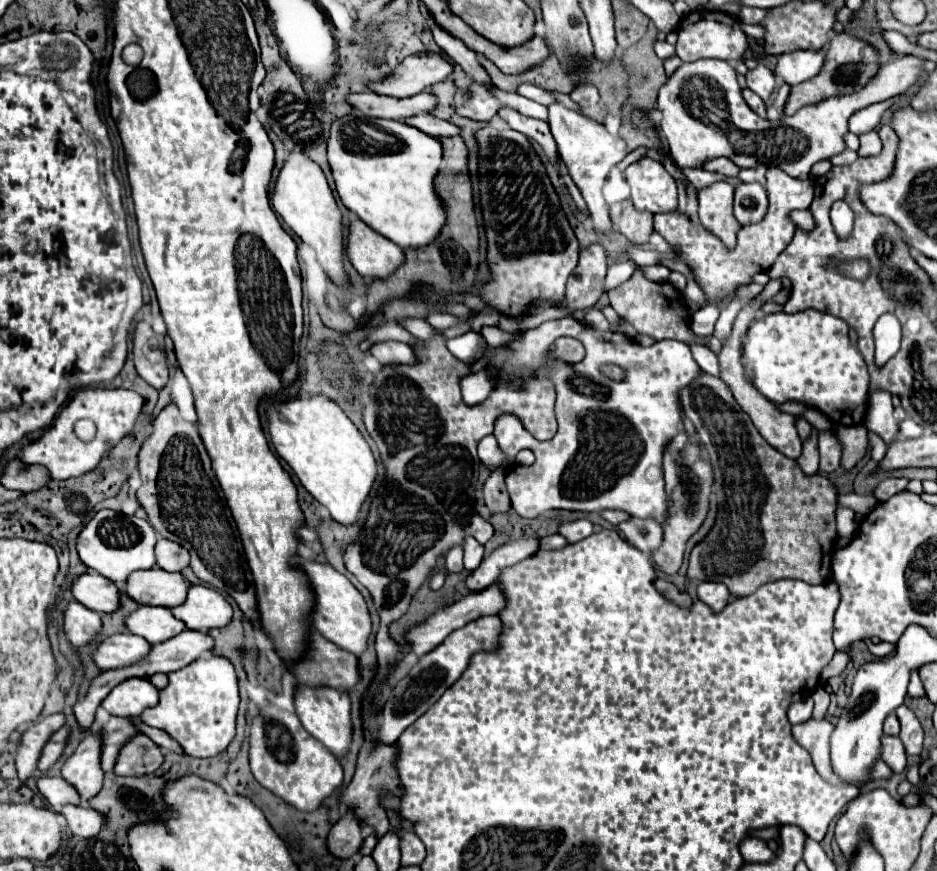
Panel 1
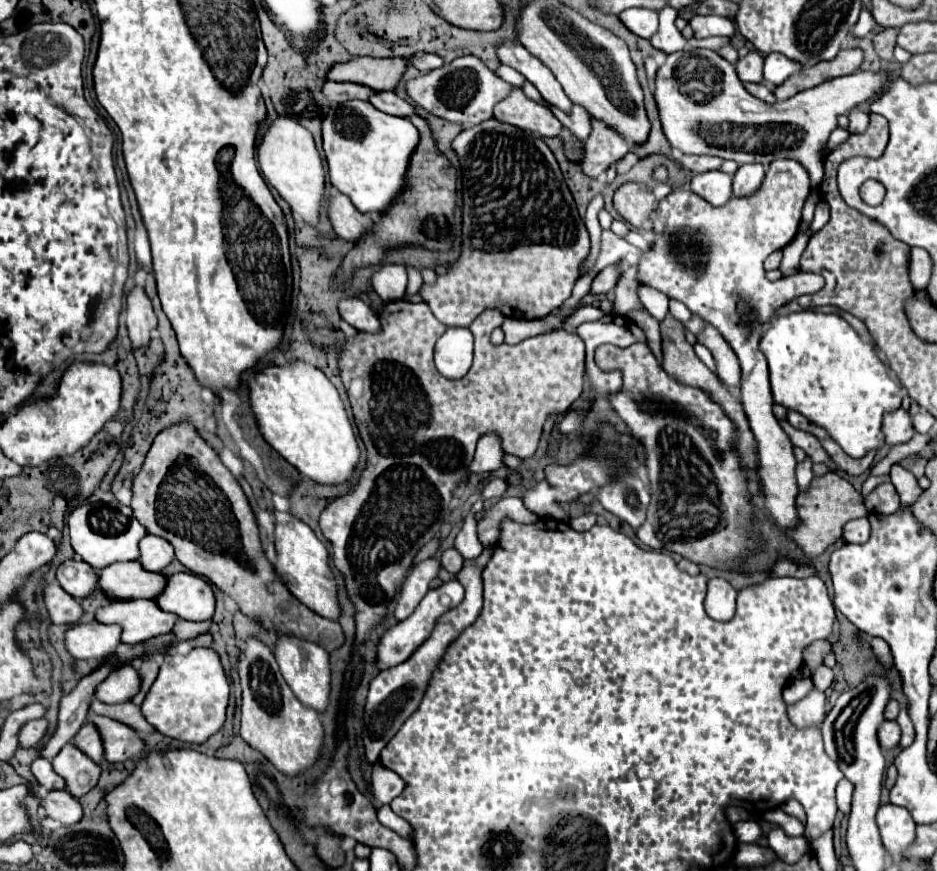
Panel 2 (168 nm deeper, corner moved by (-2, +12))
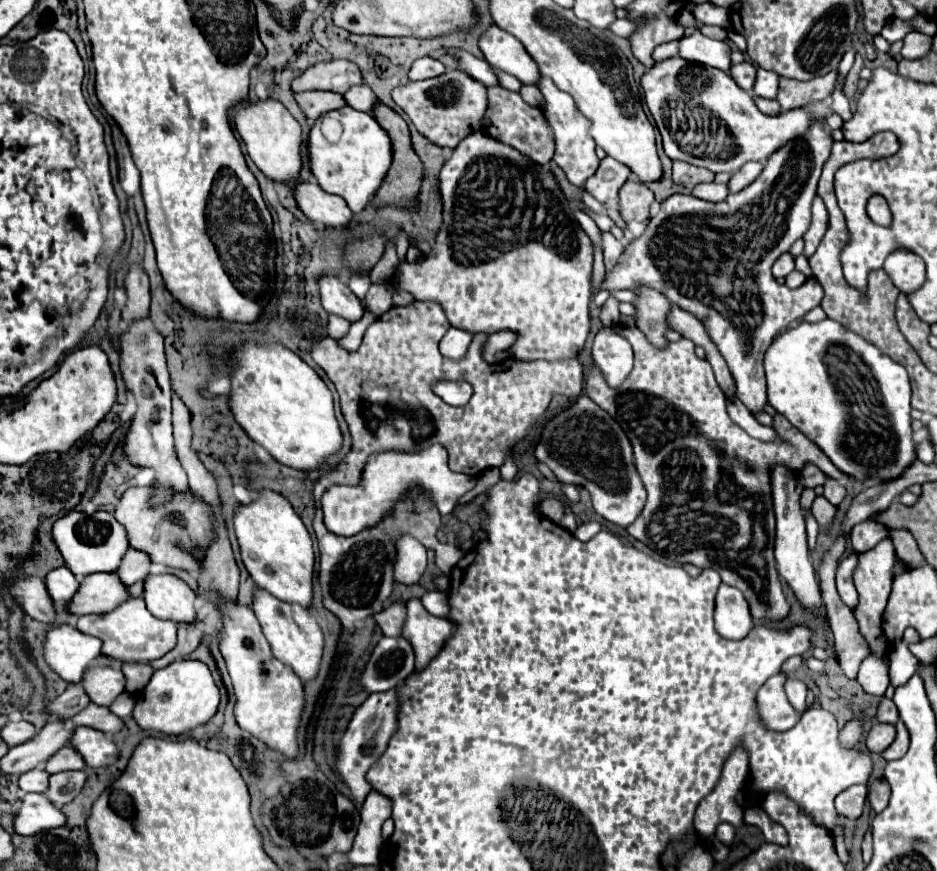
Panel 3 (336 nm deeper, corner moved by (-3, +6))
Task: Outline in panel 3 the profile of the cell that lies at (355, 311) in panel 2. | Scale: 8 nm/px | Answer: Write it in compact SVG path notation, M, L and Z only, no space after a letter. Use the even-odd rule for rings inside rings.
M336 276L320 278L320 296L322 296L322 306L326 308L326 312L346 318L348 322L358 322L364 314L362 302Z

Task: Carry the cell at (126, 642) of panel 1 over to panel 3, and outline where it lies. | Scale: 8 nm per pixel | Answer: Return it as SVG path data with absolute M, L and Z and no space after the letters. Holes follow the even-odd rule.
M68 624L56 626L46 634L46 662L66 682L78 682L100 650L102 642L96 636L88 636Z

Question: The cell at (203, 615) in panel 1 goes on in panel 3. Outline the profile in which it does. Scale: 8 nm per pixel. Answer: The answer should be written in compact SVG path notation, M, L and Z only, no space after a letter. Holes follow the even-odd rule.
M150 574L144 580L144 600L156 618L176 624L196 620L194 590L172 574Z

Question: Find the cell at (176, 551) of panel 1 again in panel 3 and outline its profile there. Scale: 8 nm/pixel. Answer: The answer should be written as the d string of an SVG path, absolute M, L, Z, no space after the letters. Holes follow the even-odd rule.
M128 550L122 558L118 576L126 586L132 586L136 582L142 582L150 574L150 568L152 562L148 562L148 554L144 554L142 550Z

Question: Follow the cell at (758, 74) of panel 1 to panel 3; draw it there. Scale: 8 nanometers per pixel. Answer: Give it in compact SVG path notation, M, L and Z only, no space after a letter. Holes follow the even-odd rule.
M742 62L742 64L732 64L730 68L732 78L736 80L736 84L746 90L752 92L752 82L756 82L756 66L750 62Z

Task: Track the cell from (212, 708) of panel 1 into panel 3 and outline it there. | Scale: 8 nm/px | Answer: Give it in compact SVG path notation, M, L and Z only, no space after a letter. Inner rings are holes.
M176 660L152 674L148 686L136 698L132 716L144 730L156 730L166 736L180 736L206 724L218 712L218 704L220 690L214 684L208 666L200 660Z

